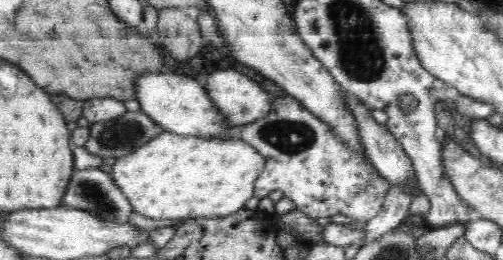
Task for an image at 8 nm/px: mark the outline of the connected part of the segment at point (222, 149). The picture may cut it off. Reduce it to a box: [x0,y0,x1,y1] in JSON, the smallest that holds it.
[110,131,265,220]

